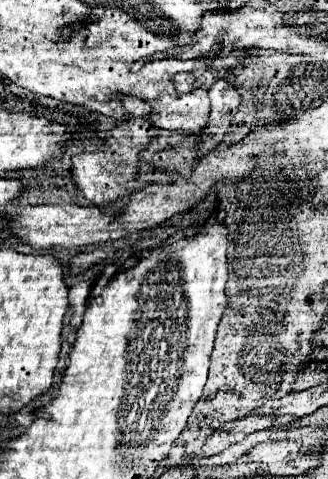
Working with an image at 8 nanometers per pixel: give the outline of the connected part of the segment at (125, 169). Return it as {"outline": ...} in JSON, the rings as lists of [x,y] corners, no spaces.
{"outline":[[[121,97],[121,105],[127,109],[129,117],[125,123],[125,129],[111,129],[107,131],[105,139],[105,149],[107,151],[97,151],[97,153],[79,153],[73,155],[73,173],[71,179],[73,183],[81,189],[81,193],[99,205],[99,209],[105,209],[109,203],[129,195],[131,191],[125,189],[125,183],[131,181],[139,169],[139,153],[149,145],[149,141],[157,135],[157,127],[147,123],[147,115],[151,113],[149,103],[137,99],[137,97]]]}

